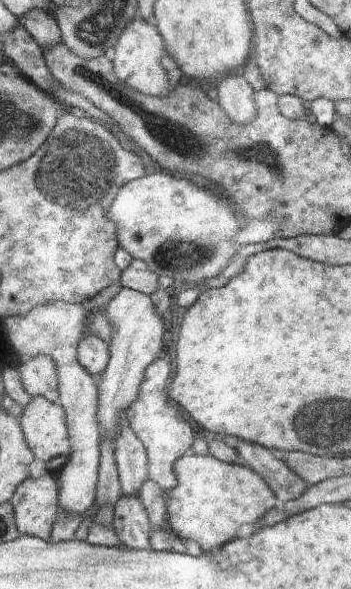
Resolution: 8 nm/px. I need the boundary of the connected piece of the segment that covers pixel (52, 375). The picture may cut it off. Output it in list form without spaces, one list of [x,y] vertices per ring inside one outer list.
[[[37,356],[24,359],[18,366],[18,372],[25,391],[32,397],[42,397],[50,402],[58,402],[61,394],[58,390],[58,372],[53,359]]]

